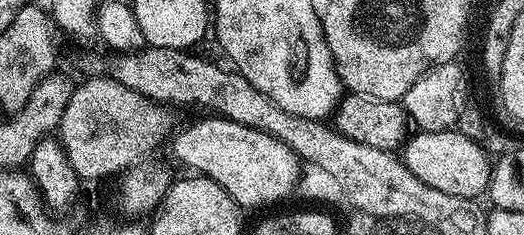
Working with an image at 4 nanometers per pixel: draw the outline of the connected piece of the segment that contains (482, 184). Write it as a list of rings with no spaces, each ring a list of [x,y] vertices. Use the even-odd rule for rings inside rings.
[[[457,128],[436,131],[435,133],[424,133],[421,131],[414,134],[403,144],[400,156],[408,171],[420,179],[420,183],[428,183],[428,187],[436,187],[436,191],[444,191],[444,195],[460,195],[471,199],[478,199],[489,190],[490,170],[492,168],[491,158],[486,158],[486,153],[479,142],[468,139]]]

